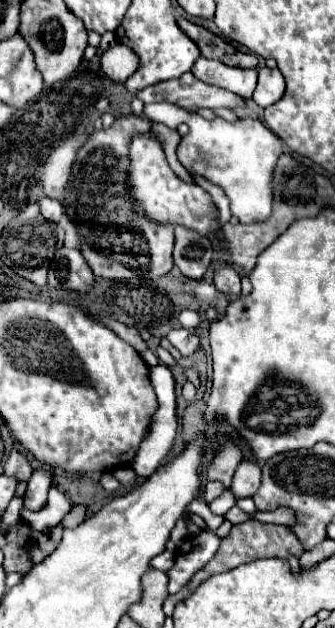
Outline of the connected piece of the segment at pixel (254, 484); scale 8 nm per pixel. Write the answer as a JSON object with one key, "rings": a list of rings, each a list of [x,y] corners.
{"rings":[[[243,461],[235,475],[233,475],[233,483],[231,483],[231,491],[235,495],[235,499],[245,499],[245,497],[253,497],[259,489],[261,483],[261,467],[255,461]]]}

